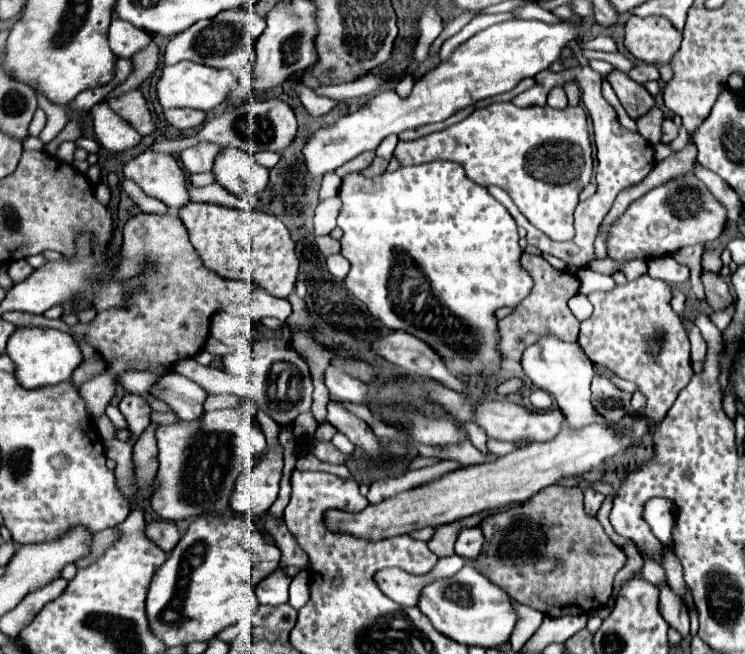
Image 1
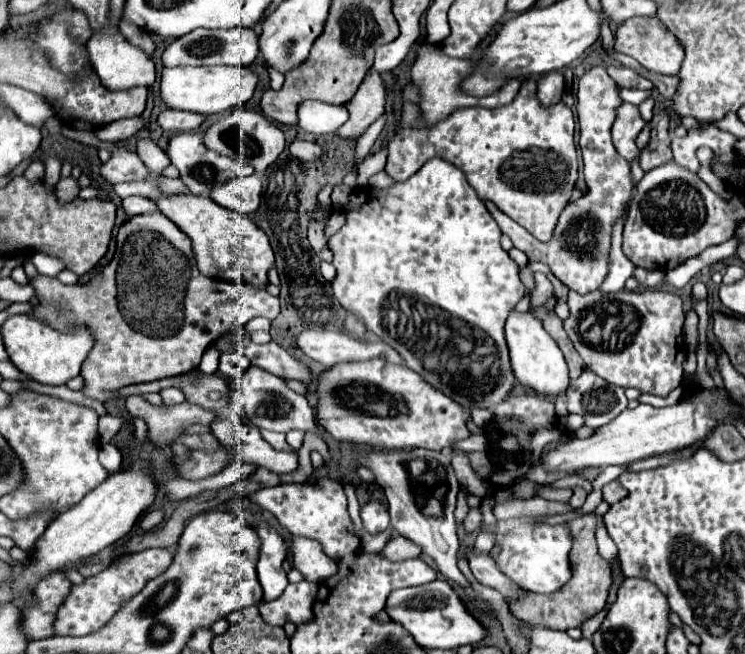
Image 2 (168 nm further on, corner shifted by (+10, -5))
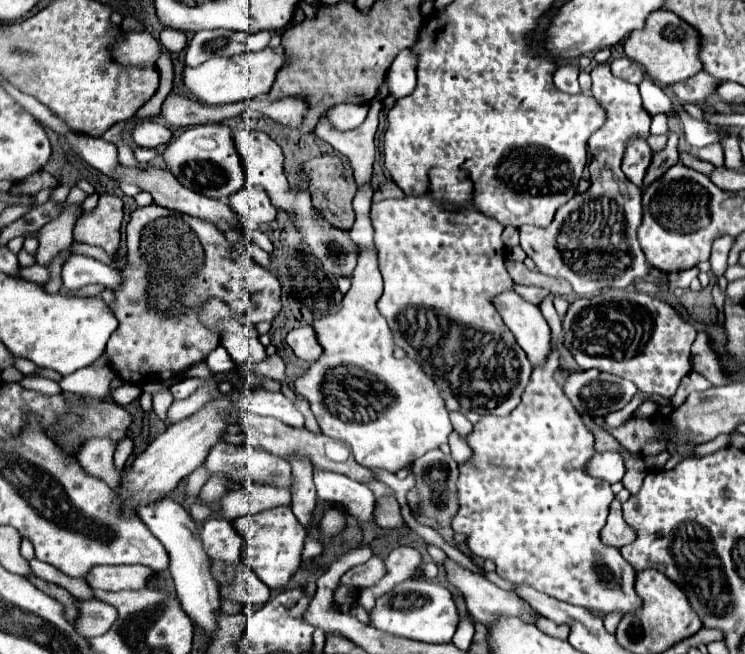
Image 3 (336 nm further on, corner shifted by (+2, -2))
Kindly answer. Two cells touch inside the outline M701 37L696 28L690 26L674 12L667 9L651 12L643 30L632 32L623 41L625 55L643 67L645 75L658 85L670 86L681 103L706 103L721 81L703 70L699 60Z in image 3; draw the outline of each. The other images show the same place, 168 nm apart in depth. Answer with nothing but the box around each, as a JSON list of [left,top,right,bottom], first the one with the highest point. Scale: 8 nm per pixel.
[[623,9,703,87],[671,70,721,103]]

